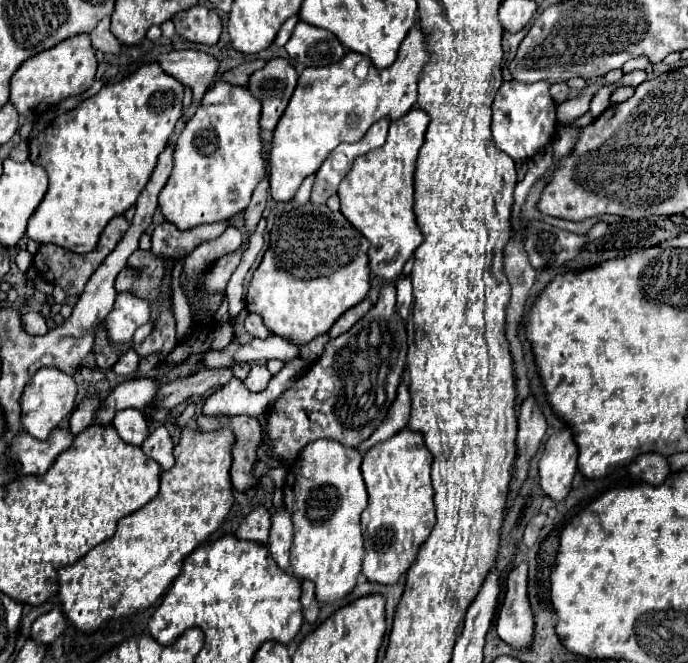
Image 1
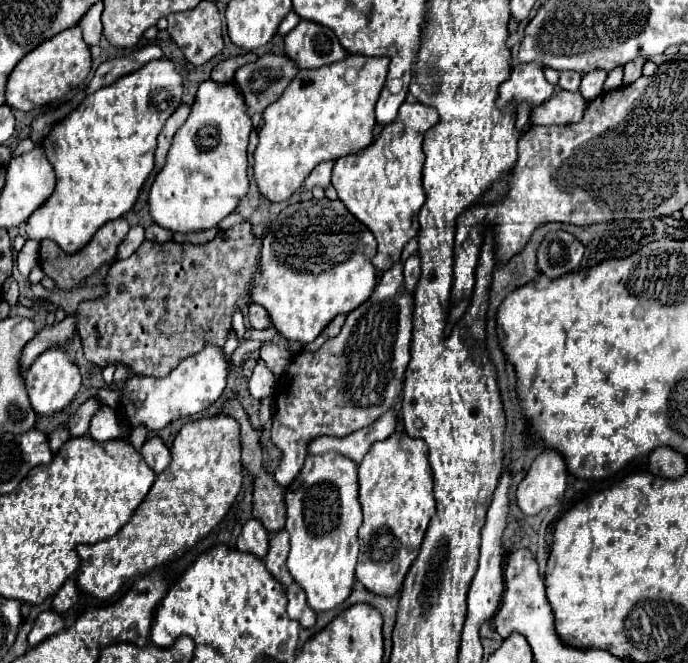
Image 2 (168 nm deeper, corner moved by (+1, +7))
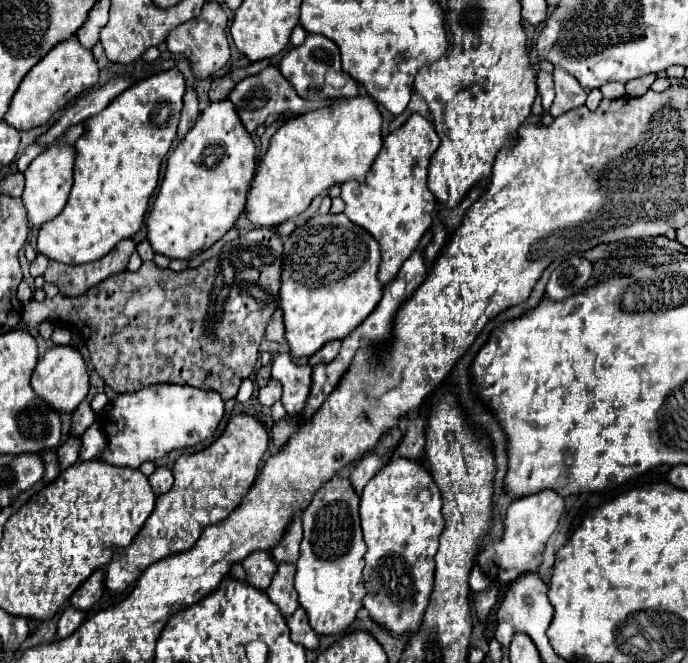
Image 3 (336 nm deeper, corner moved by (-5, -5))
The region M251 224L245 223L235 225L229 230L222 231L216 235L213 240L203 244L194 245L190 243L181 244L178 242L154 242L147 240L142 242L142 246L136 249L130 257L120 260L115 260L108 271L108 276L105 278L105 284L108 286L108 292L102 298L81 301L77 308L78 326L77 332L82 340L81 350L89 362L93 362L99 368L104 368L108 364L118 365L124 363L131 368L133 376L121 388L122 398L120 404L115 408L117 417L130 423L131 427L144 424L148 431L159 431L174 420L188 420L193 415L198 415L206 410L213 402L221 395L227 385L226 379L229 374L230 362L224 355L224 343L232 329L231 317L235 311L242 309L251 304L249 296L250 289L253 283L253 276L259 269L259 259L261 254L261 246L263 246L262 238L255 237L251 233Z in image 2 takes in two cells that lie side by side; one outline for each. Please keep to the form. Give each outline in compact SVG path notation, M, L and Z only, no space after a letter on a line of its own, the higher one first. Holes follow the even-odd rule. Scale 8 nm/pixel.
M250 223L235 225L229 228L229 230L227 229L216 235L213 240L199 245L192 243L181 244L173 241L159 243L146 239L145 242L142 242L142 246L136 249L130 257L113 261L109 269L110 271L108 271L108 276L105 277L105 284L108 286L107 294L102 298L98 297L92 300L81 301L77 308L77 332L82 340L81 350L88 361L93 362L99 368L104 368L111 363L114 365L124 363L124 365L131 368L134 375L163 377L167 376L171 370L174 370L181 360L202 350L203 346L214 345L224 347L229 331L232 329L231 317L233 313L235 311L242 311L244 307L251 304L249 292L253 283L253 276L259 269L259 259L263 243L261 237L253 236L251 226Z
M214 345L203 346L202 350L192 356L181 360L180 364L171 370L167 376L153 377L153 376L139 376L133 375L121 388L122 398L120 404L115 408L117 417L130 423L131 427L144 424L148 431L159 431L174 420L188 420L193 415L198 415L206 410L213 402L215 402L221 395L227 385L226 379L229 374L230 362L224 355L224 348Z

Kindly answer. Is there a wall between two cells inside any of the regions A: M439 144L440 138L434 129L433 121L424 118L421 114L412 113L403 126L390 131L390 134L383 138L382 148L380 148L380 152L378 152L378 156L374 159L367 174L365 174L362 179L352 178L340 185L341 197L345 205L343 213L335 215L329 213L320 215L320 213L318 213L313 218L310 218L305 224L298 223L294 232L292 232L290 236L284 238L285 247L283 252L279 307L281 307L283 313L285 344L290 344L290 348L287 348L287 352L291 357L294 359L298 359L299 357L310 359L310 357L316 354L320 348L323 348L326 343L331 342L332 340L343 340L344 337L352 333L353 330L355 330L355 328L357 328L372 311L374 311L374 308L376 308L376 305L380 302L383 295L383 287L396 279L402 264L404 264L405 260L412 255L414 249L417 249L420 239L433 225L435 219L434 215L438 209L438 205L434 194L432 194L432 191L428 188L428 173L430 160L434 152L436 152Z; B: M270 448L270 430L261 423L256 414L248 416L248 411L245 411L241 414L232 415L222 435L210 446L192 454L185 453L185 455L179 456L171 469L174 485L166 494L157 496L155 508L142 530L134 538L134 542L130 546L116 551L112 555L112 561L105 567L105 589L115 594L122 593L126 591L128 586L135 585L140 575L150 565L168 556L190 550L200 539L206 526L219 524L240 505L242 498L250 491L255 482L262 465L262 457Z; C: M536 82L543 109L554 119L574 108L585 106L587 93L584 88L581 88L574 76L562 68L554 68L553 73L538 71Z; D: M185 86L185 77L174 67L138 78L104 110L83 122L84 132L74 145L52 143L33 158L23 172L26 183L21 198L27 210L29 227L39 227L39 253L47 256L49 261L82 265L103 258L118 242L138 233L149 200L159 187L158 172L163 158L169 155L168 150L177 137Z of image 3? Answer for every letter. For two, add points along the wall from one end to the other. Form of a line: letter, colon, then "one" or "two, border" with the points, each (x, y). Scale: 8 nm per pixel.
A: two, border (343, 212), (351, 221), (363, 227), (379, 245), (380, 262), (376, 277), (383, 286)
B: one
C: two, border (552, 73), (554, 96), (547, 111)
D: two, border (74, 145), (76, 152), (73, 181), (68, 197), (63, 208), (39, 227)

